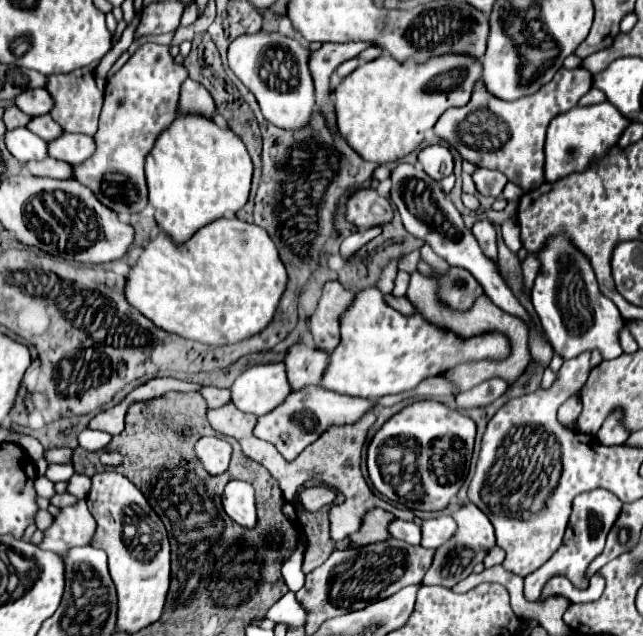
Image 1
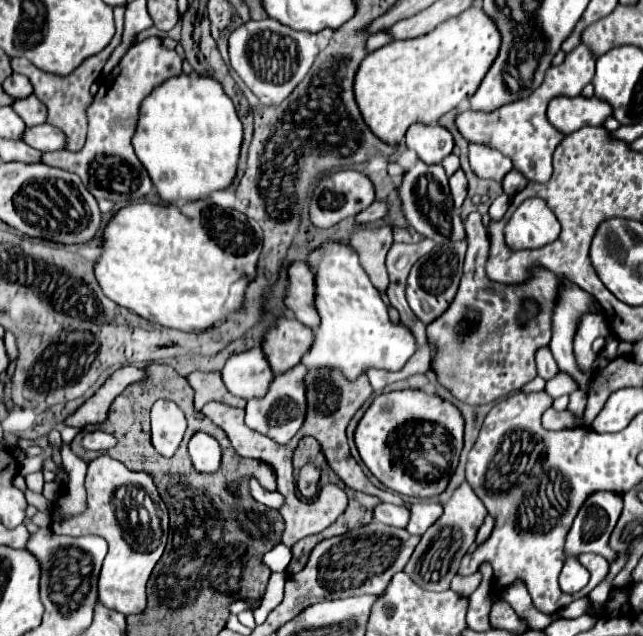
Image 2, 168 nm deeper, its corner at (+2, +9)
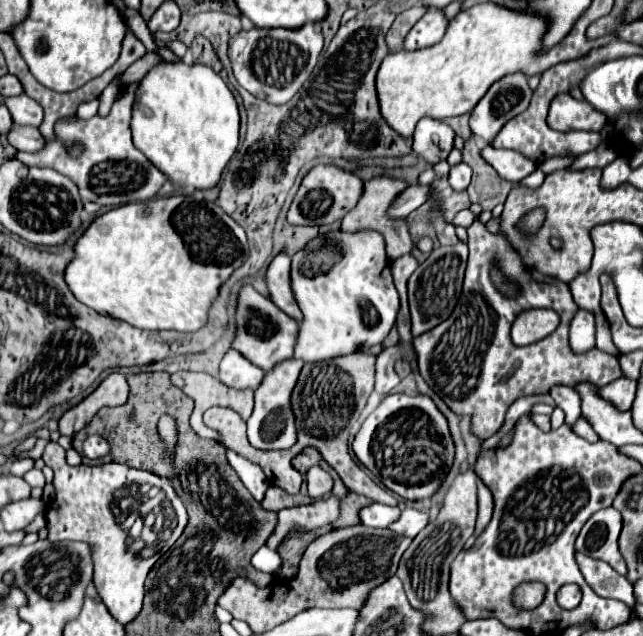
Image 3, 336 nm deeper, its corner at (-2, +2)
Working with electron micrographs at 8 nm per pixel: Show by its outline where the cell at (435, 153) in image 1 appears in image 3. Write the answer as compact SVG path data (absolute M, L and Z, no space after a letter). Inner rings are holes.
M424 117L416 125L412 147L416 155L434 165L440 159L446 159L454 147L454 131L442 121Z

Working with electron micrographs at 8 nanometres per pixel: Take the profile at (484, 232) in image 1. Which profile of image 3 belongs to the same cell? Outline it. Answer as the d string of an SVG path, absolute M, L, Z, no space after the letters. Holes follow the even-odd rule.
M478 219L468 229L468 247L470 259L456 309L438 327L414 337L412 345L416 349L418 371L424 381L456 415L468 415L472 419L472 435L482 441L496 435L504 425L508 407L520 397L544 395L554 385L574 387L576 381L606 385L624 377L616 355L608 355L596 347L588 353L572 353L568 345L568 323L578 311L578 305L564 281L542 277L536 271L526 269L508 239L500 233L488 233ZM492 265L496 265L500 273L518 287L516 297L506 297L494 287L490 279ZM528 309L554 309L562 323L550 337L528 347L516 347L510 339L510 327L514 319Z

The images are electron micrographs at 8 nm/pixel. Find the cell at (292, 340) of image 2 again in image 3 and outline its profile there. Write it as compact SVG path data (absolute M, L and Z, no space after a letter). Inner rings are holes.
M252 285L240 287L238 305L236 305L236 337L232 341L232 349L236 349L242 357L252 361L260 369L270 371L276 363L290 359L294 355L296 335L298 335L296 319L288 317L268 297L260 295Z

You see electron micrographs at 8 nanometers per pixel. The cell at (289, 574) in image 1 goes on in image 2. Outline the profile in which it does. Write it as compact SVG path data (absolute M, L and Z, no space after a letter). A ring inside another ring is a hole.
M274 546L270 552L264 554L264 564L272 570L272 572L286 572L288 564L292 560L292 550L288 546Z

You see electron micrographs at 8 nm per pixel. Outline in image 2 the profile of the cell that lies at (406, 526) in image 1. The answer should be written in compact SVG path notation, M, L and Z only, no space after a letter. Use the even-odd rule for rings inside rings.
M384 502L374 508L376 522L384 522L384 524L396 526L396 528L406 528L408 514L410 514L410 510L406 506L394 506L394 504L384 504Z

